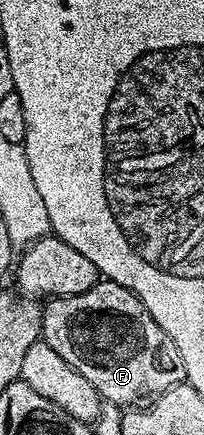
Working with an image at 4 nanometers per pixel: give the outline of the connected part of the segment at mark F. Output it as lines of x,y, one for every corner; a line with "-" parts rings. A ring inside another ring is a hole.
98,281
91,289
87,289
87,293
50,298
41,313
41,339
51,345
51,349
55,349
55,353
59,353
59,357
63,357
63,361
75,369
75,373
87,377
104,402
113,402
122,409
162,395
168,387
174,387
185,378
183,357
179,357
175,341
171,341
155,317
147,313
136,293
118,283

